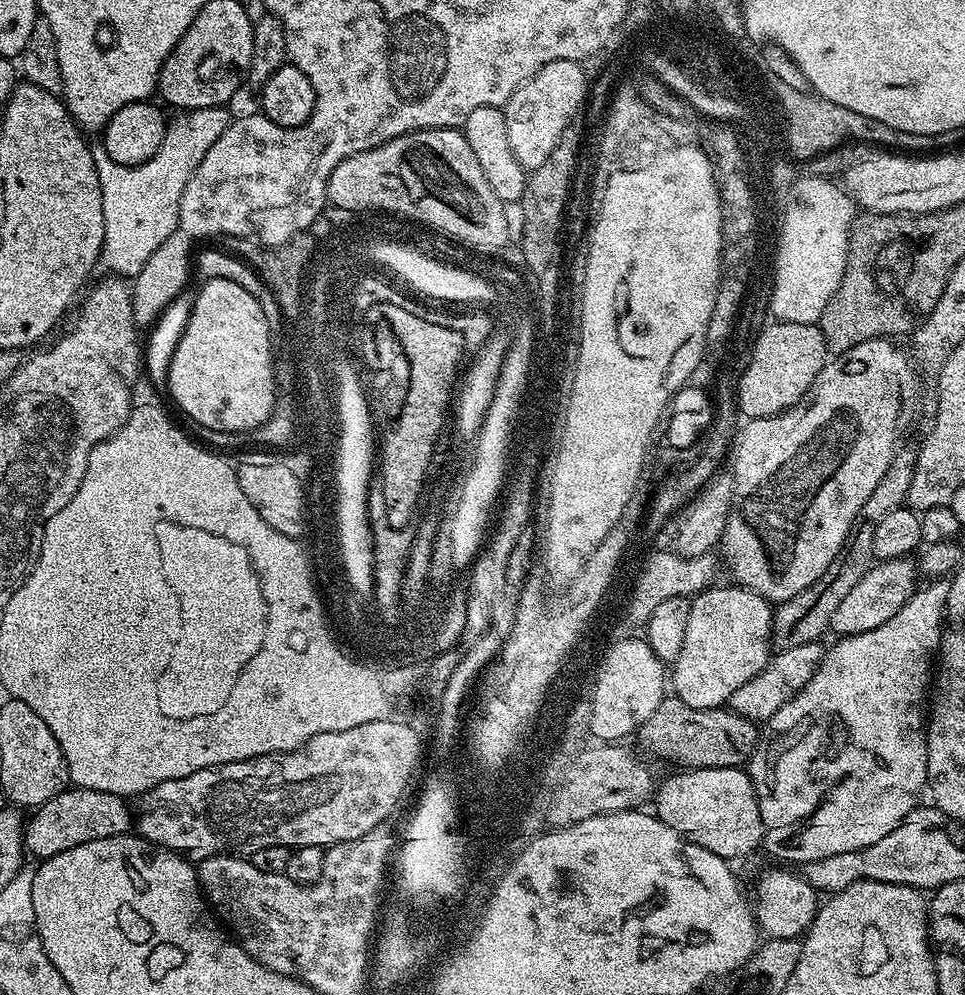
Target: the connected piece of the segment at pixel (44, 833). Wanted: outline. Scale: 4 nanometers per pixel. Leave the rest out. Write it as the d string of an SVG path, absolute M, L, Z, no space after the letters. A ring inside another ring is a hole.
M69 786L31 813L32 820L30 816L24 829L24 847L36 858L47 858L62 854L62 850L82 846L82 842L131 833L134 812L128 809L128 804L129 801L118 794Z

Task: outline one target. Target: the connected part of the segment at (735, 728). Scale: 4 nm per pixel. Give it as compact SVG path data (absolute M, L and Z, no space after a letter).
M675 694L665 695L663 702L646 718L640 727L638 739L646 751L660 760L689 768L739 768L747 765L749 757L758 747L757 725L742 718L742 714L727 706L719 708L695 708L686 706Z

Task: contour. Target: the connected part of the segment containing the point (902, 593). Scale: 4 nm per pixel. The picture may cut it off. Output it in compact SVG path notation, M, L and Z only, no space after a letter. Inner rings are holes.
M915 559L881 560L873 563L862 582L858 582L858 586L854 586L854 590L842 598L838 610L834 610L831 631L836 632L837 637L853 636L874 630L882 626L882 622L890 622L890 618L894 618L894 614L898 614L898 610L902 610L902 606L906 606L908 599L918 590L916 578L918 579L918 569Z

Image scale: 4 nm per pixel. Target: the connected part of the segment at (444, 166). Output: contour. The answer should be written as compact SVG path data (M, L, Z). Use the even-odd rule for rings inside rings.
M424 128L421 132L407 132L382 146L354 154L334 166L328 183L332 185L332 199L344 208L369 206L412 213L422 221L437 225L439 233L452 236L468 244L471 251L481 254L496 254L499 248L509 247L505 203L490 190L490 182L486 182L486 174L482 174L482 166L478 166L478 158L474 158L474 150L470 150L470 142L466 142L460 128Z

